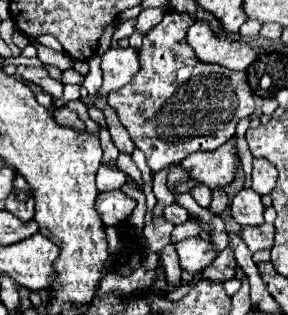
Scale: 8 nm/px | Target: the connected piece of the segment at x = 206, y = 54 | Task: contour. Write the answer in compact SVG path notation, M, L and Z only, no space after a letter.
M196 20L194 26L190 26L188 44L194 48L200 60L220 64L230 70L246 70L256 60L256 50L248 40L220 38L202 20Z

